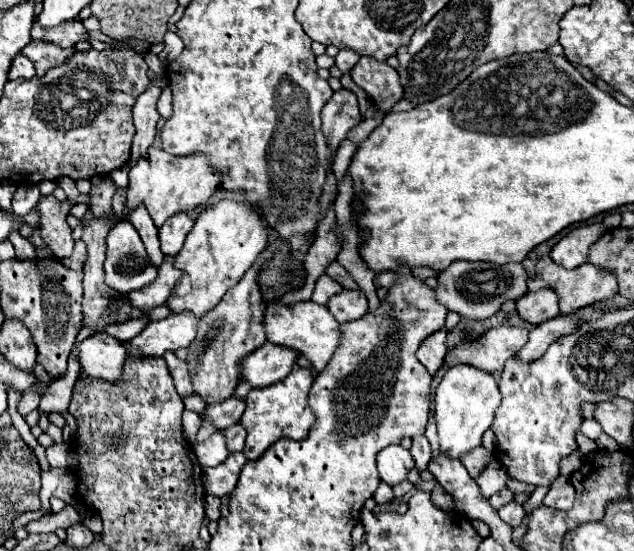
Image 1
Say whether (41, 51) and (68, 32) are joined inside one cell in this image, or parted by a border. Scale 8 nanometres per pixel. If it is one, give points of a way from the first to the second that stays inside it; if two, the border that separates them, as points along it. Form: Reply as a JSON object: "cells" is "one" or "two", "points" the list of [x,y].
{"cells":"two","points":[[31,40],[49,42],[52,44],[56,44],[56,46],[60,46],[60,48],[74,47]]}

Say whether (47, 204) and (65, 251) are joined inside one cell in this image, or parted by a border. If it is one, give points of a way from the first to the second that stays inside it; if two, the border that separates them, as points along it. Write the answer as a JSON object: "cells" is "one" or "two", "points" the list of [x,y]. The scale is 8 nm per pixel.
{"cells":"one","points":[[53,220],[61,233],[63,249]]}

